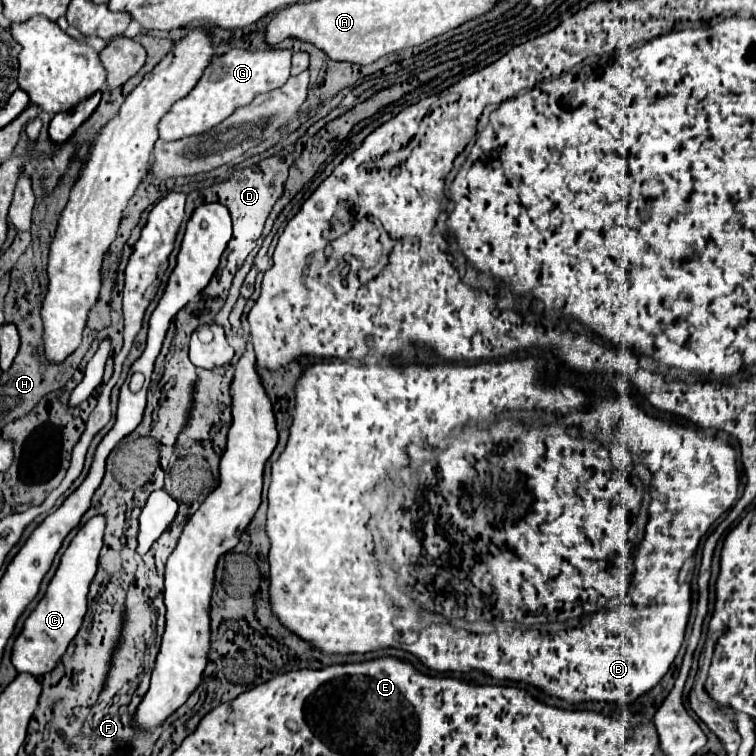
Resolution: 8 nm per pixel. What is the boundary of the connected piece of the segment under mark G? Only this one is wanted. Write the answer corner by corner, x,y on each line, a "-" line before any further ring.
230,49
224,55
214,55
190,95
176,101
170,113
160,121
160,137
166,141
176,141
210,131
212,127
222,123
234,109
248,105
254,95
282,87
282,83
286,83
290,77
290,61
290,49

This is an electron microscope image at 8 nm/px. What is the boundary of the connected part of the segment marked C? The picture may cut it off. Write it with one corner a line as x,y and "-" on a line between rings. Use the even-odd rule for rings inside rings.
96,515
78,531
70,547
64,551
62,561
48,585
46,595
40,599
38,607
26,619
22,633
14,641
12,665
16,667
18,673
44,675
50,669
54,669
58,659
66,653
88,609
88,599
86,599
88,587
98,569
98,555
104,547
104,531
106,531
106,517

